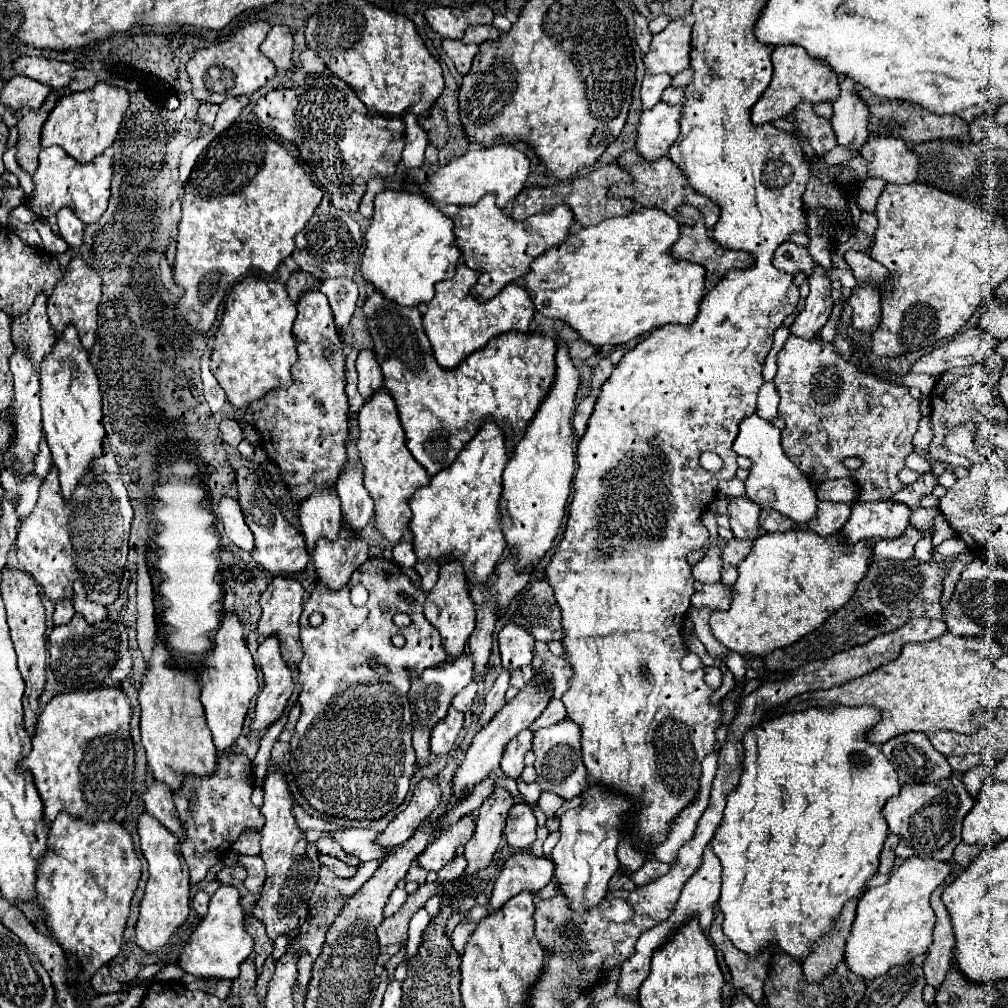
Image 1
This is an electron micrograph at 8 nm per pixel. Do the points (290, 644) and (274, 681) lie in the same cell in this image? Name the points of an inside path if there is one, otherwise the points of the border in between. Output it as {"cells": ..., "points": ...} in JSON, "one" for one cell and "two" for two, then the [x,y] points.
{"cells":"two","points":[[261,640],[268,637],[278,638],[278,643],[280,643],[282,659],[285,661],[285,664],[287,664],[289,670],[292,673]]}

